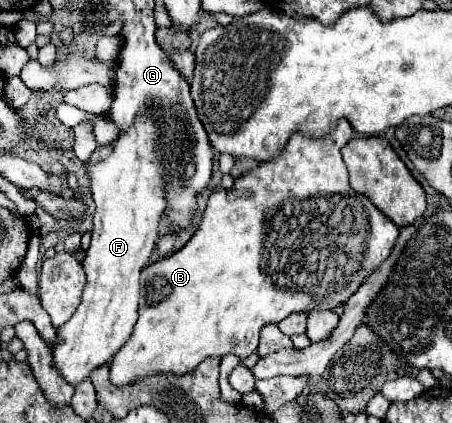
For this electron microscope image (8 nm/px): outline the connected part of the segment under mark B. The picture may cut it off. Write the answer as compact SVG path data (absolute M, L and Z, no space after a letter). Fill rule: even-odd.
M342 118L336 126L336 130L328 136L328 138L306 138L302 134L294 134L288 142L288 146L284 148L284 152L274 158L272 162L264 162L260 164L256 170L248 172L246 176L238 178L234 182L232 190L216 190L210 198L208 198L208 206L202 214L202 222L200 228L196 230L196 234L190 238L190 242L180 248L176 254L154 262L150 266L146 266L140 274L140 308L138 308L138 322L134 326L132 336L128 338L128 342L120 348L120 352L112 358L112 366L110 366L110 380L112 384L120 386L120 384L132 384L134 380L142 380L144 376L150 374L160 374L160 372L170 372L170 374L186 374L192 372L202 360L206 358L224 358L228 354L236 354L240 358L248 358L252 352L256 352L258 348L258 332L264 324L268 322L280 322L284 320L288 314L292 312L308 312L310 310L332 310L338 304L344 304L364 282L366 276L370 276L392 252L396 238L400 234L400 228L396 224L392 224L388 220L388 216L384 216L366 196L360 196L358 192L354 192L348 184L348 172L346 166L342 162L340 150L344 148L344 144L348 144L354 138L354 128L352 124Z

